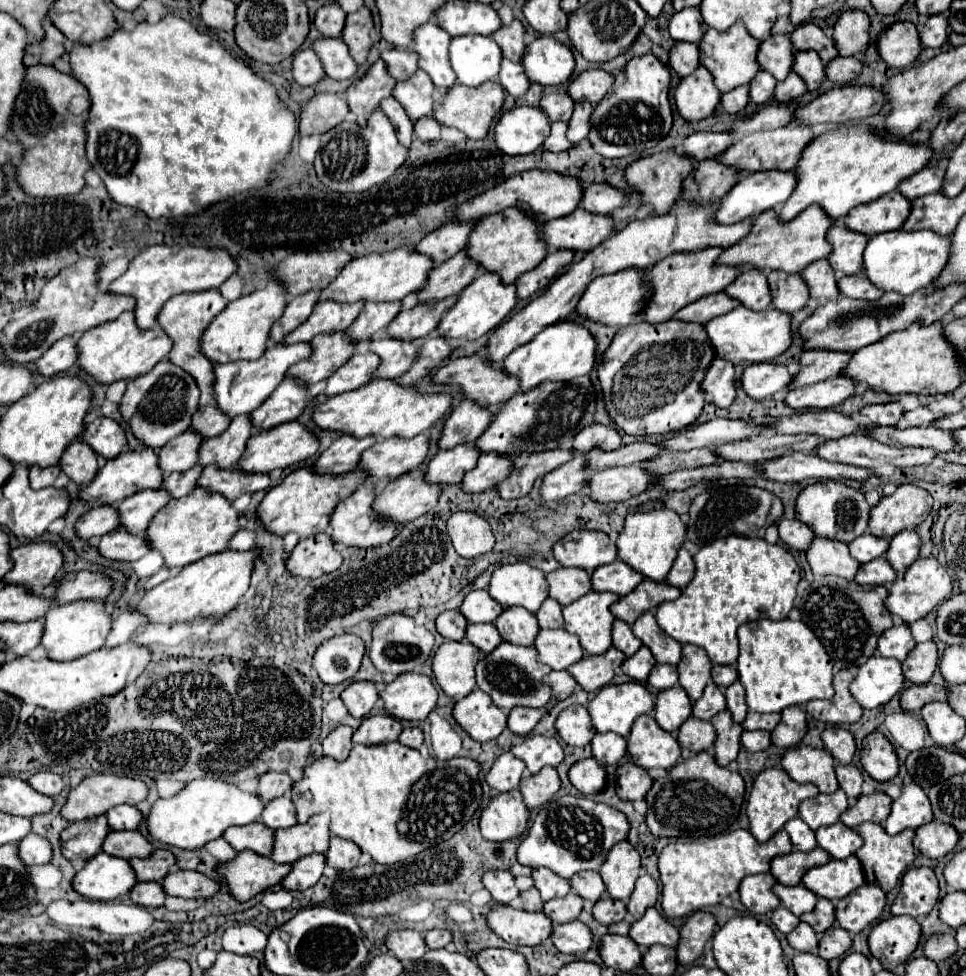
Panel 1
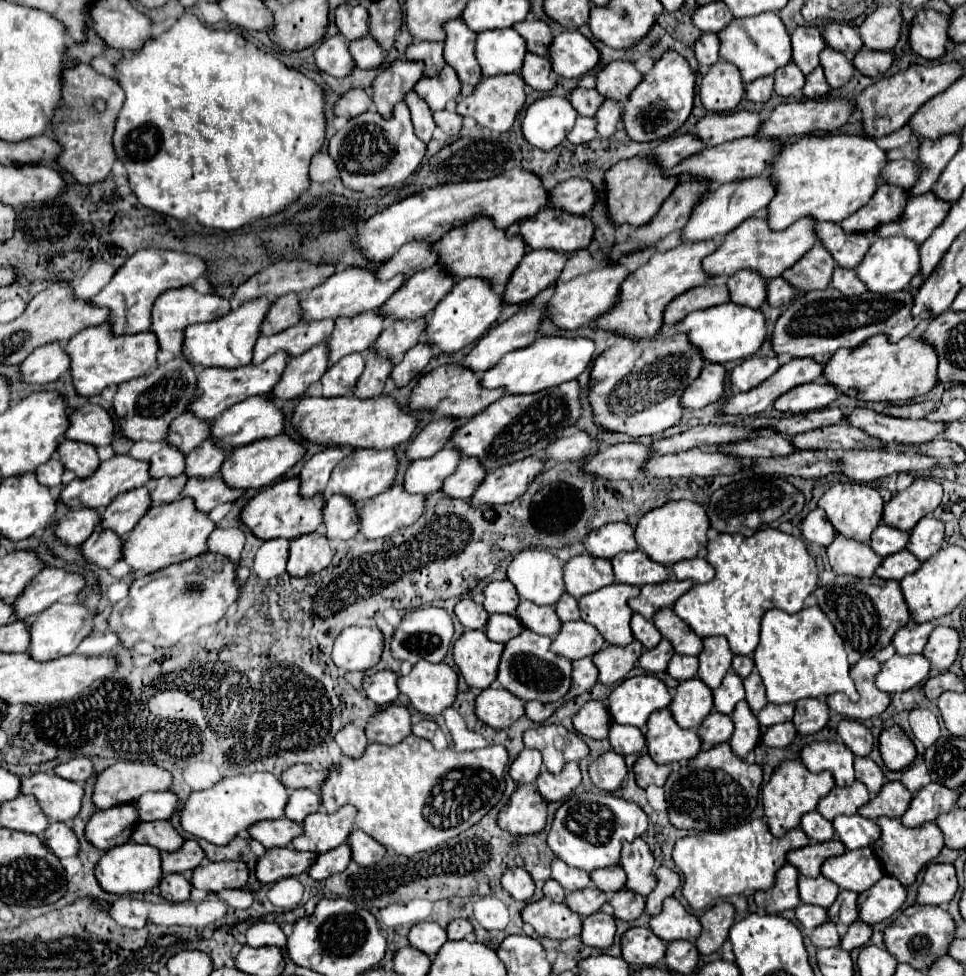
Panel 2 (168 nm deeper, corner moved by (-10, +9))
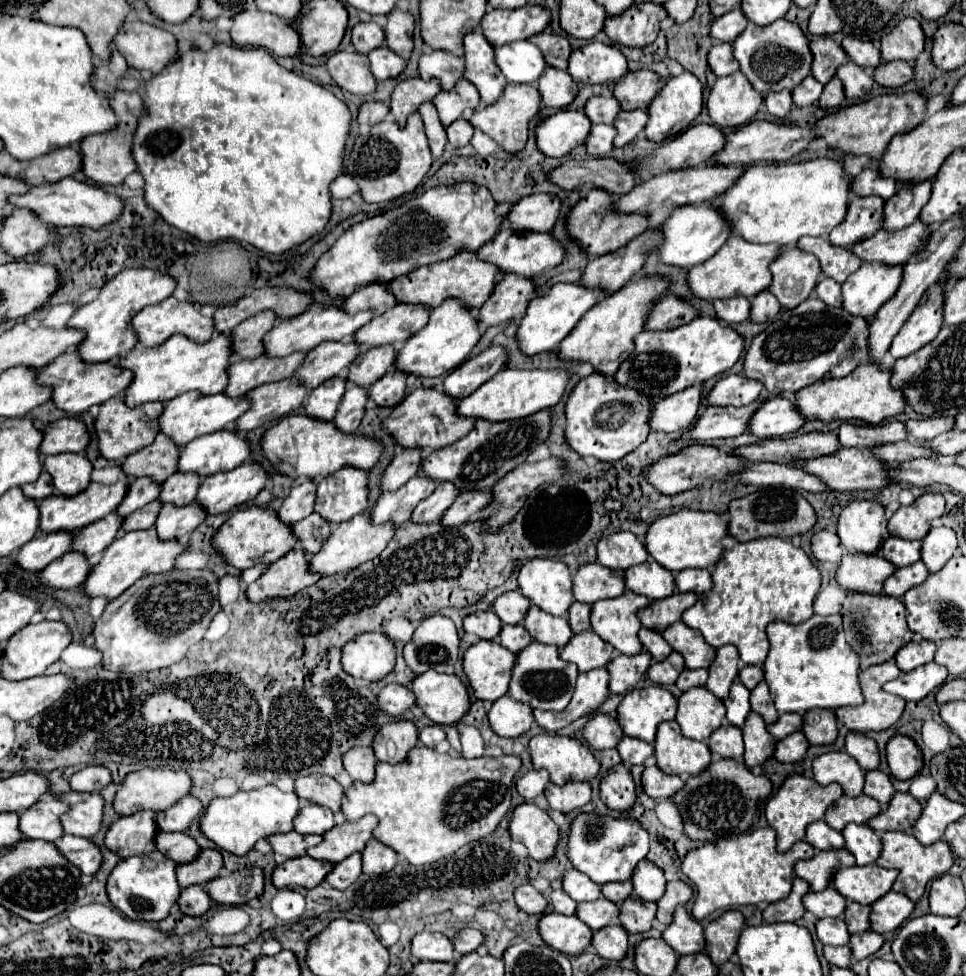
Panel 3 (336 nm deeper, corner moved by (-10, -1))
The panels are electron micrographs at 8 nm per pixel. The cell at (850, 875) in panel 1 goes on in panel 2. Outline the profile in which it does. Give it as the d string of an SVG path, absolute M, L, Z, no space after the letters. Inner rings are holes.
M872 848L848 850L840 856L828 858L822 864L822 874L842 890L852 892L864 892L884 876Z

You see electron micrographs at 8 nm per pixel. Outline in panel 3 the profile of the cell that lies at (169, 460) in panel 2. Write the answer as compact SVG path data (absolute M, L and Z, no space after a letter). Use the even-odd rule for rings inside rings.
M138 478L138 480L130 480L128 482L128 492L124 496L124 500L118 504L116 514L126 518L128 514L132 514L134 510L146 506L148 502L152 502L160 492L160 484L152 484L152 480L146 478Z

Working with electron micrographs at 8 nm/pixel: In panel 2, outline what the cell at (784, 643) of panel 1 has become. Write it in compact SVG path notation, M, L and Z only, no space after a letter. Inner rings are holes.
M818 606L804 608L796 614L788 614L778 608L768 610L760 622L760 642L754 650L754 664L766 686L766 698L772 704L790 704L790 702L796 702L802 698L818 698L818 696L828 696L834 692L844 692L844 694L848 694L848 698L858 700L854 682L848 676L850 664L846 660L846 650L844 650L842 638L836 634L832 622L822 614L822 610Z

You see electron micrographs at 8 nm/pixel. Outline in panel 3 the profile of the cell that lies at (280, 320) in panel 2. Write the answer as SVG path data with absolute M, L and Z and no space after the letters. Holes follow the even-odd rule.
M262 312L250 320L244 320L230 332L230 348L232 354L238 354L242 358L258 358L264 354L262 348L262 336L272 328L276 322L274 312Z

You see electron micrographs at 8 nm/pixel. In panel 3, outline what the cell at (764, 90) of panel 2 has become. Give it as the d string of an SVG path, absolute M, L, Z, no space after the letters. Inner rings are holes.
M768 92L764 96L764 106L768 108L768 112L776 118L784 118L792 108L794 108L794 100L792 100L792 92Z

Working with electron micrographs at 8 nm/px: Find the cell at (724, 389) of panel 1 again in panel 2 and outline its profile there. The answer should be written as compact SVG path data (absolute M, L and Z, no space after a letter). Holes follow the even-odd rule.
M716 362L706 364L702 368L702 374L698 380L684 392L682 406L686 410L698 410L712 402L718 402L724 398L726 390L726 368L718 366Z

